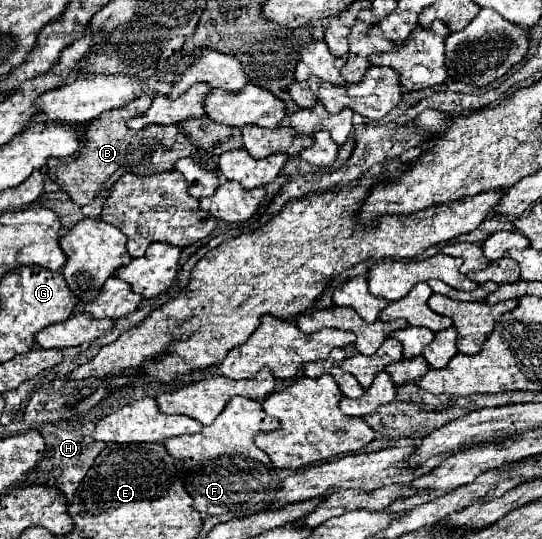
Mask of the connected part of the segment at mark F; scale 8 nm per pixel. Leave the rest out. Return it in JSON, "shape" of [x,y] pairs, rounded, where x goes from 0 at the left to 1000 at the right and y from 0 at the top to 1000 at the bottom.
{"shape":[[[434,735],[389,790],[363,805],[323,809],[304,820],[308,839],[323,853],[323,868],[356,924],[356,942],[378,954],[408,950],[478,950],[504,928],[511,913],[507,868],[489,839],[482,839],[467,813],[482,801],[515,798],[515,779],[489,768],[482,746]]]}

